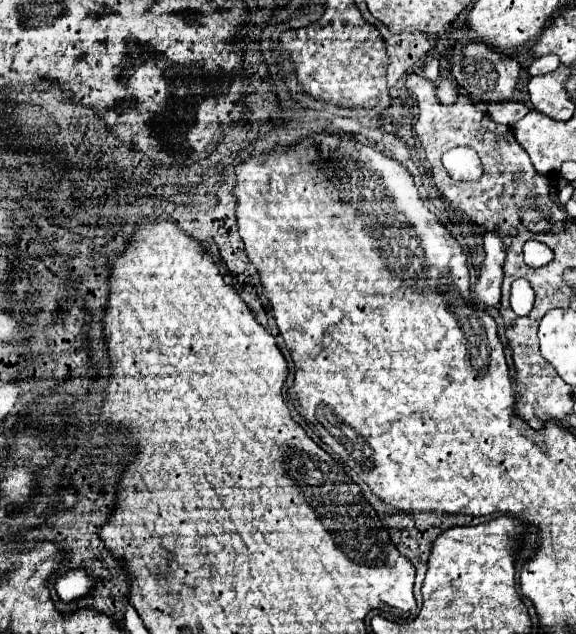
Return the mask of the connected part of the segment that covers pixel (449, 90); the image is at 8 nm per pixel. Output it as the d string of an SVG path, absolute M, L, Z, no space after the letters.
M452 75L442 77L438 83L438 101L442 105L450 105L450 103L454 103L456 97L458 97L458 89L454 85L454 77Z

